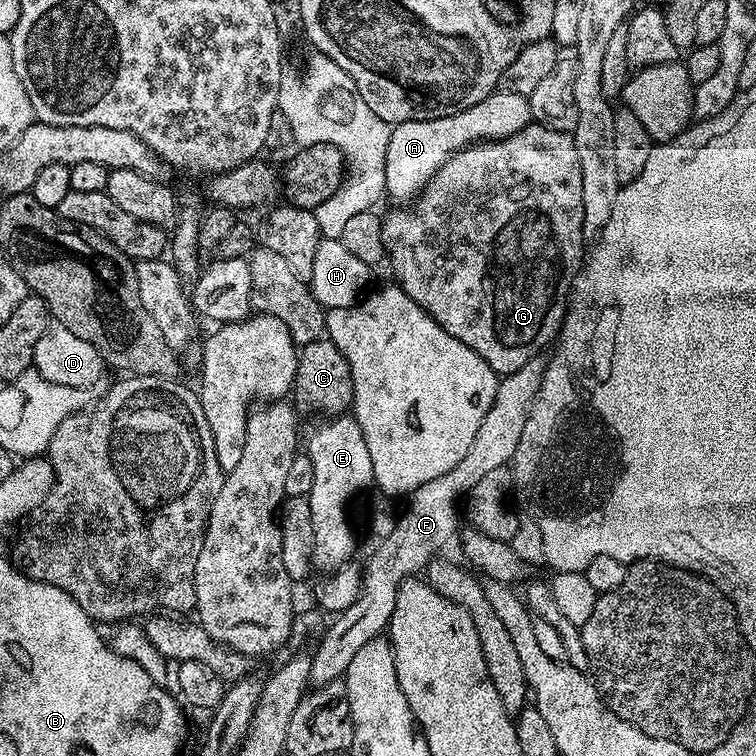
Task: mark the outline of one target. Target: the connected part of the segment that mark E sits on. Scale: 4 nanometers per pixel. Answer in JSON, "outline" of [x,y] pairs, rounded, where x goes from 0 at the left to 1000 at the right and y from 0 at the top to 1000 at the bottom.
{"outline":[[[451,548],[425,554],[425,557],[425,561],[407,577],[405,601],[415,616],[415,638],[410,643],[405,660],[410,669],[410,685],[415,701],[413,739],[417,750],[429,751],[426,754],[443,754],[454,750],[470,737],[466,734],[471,730],[471,704],[460,689],[460,665],[475,646],[493,639],[492,618],[489,616],[489,594],[484,590],[484,579],[479,579],[479,569],[470,553],[460,548]]]}

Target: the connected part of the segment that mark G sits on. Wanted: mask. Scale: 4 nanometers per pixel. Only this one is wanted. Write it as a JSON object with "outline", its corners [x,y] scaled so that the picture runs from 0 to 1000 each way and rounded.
{"outline":[[[705,161],[667,185],[622,190],[610,201],[598,205],[577,226],[571,239],[561,247],[544,274],[524,272],[515,286],[507,287],[507,294],[505,315],[511,349],[512,353],[519,353],[519,360],[524,364],[520,365],[522,374],[528,376],[537,389],[542,389],[542,394],[548,394],[548,399],[553,399],[553,405],[558,405],[558,410],[566,413],[569,421],[574,421],[574,426],[579,426],[579,431],[590,437],[590,442],[622,458],[622,463],[634,468],[663,499],[673,497],[680,489],[690,489],[690,484],[696,484],[701,474],[716,470],[721,464],[718,460],[737,448],[741,431],[746,427],[746,415],[754,406],[754,388],[762,361],[767,358],[775,339],[770,299],[770,225],[765,216],[765,197],[759,193],[759,183],[754,175],[739,175]]]}

